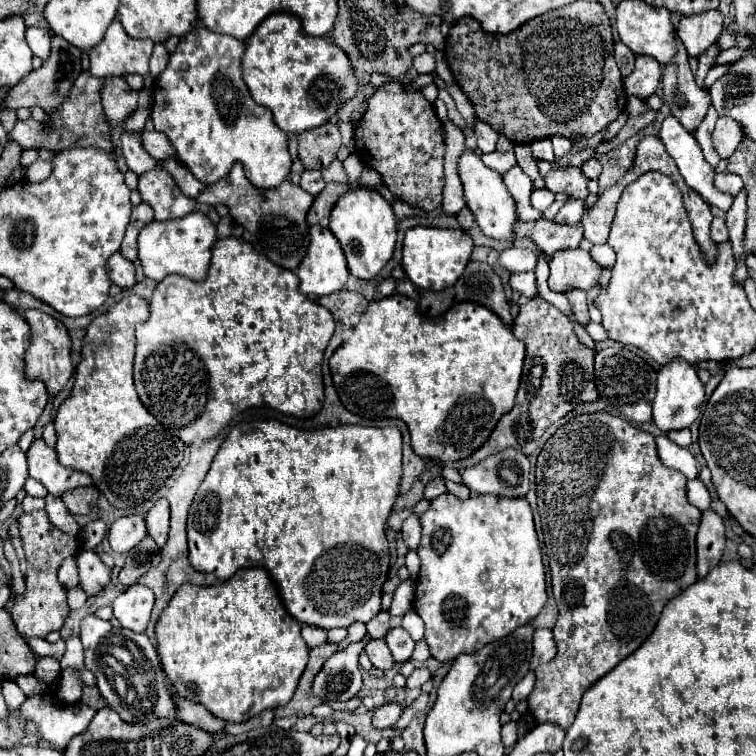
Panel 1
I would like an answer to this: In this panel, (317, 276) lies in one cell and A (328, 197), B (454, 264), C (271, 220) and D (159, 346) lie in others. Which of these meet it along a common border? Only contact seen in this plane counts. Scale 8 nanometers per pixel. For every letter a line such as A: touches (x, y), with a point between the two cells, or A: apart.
A: touches (319, 225)
B: apart
C: touches (307, 249)
D: touches (299, 288)

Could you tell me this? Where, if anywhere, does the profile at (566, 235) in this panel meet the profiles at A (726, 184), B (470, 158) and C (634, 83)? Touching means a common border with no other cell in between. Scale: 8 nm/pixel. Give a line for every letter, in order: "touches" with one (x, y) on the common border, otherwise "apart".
A: apart
B: touches (512, 229)
C: apart

